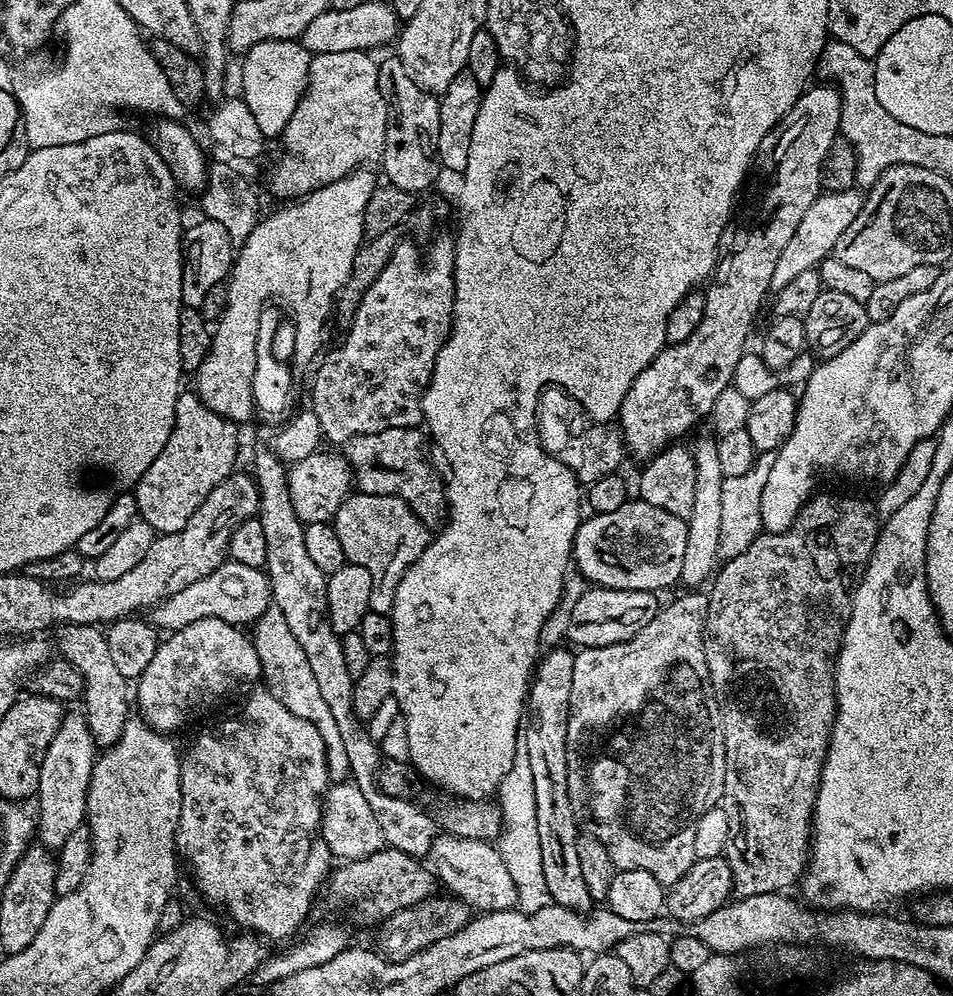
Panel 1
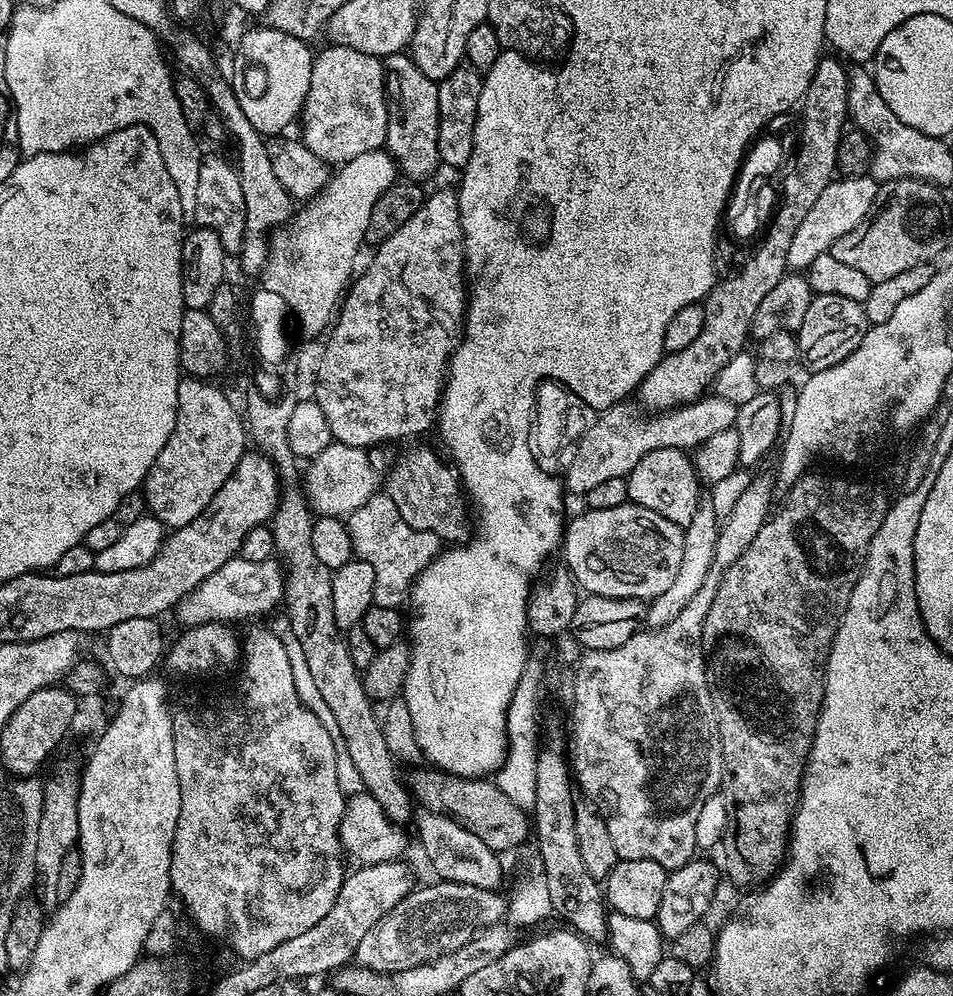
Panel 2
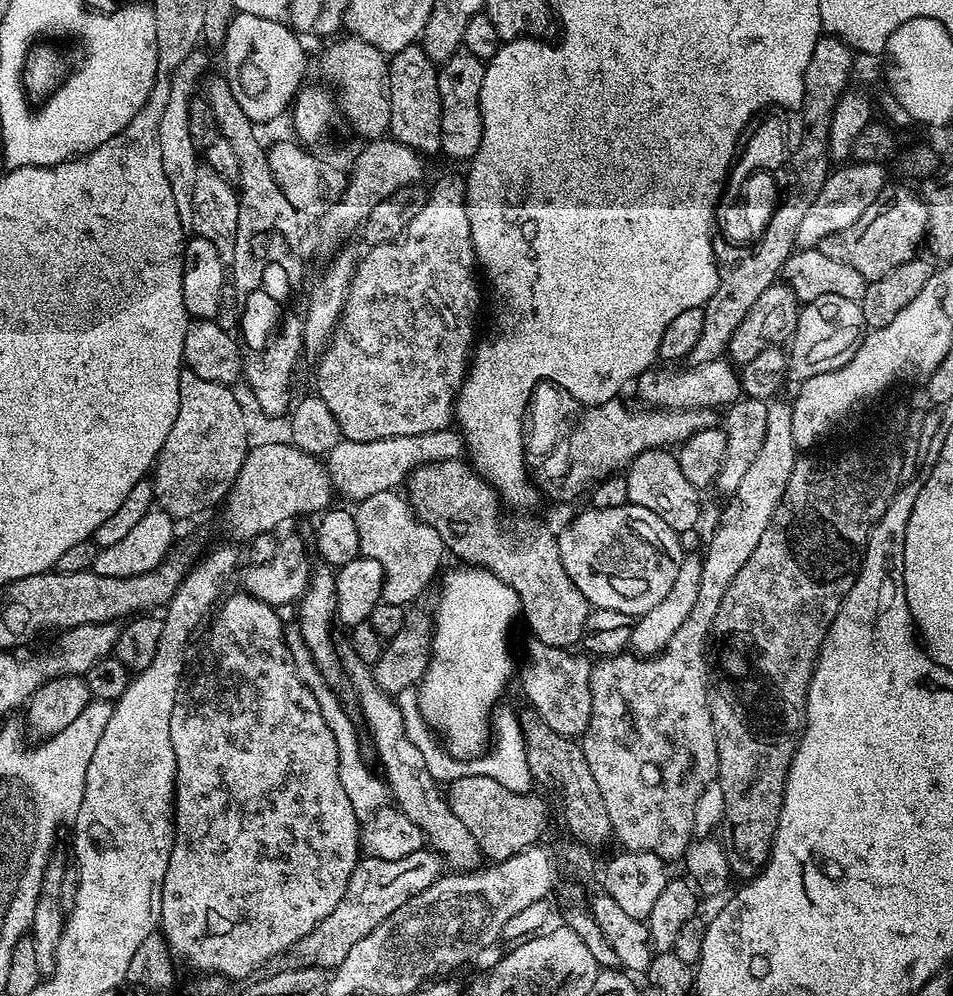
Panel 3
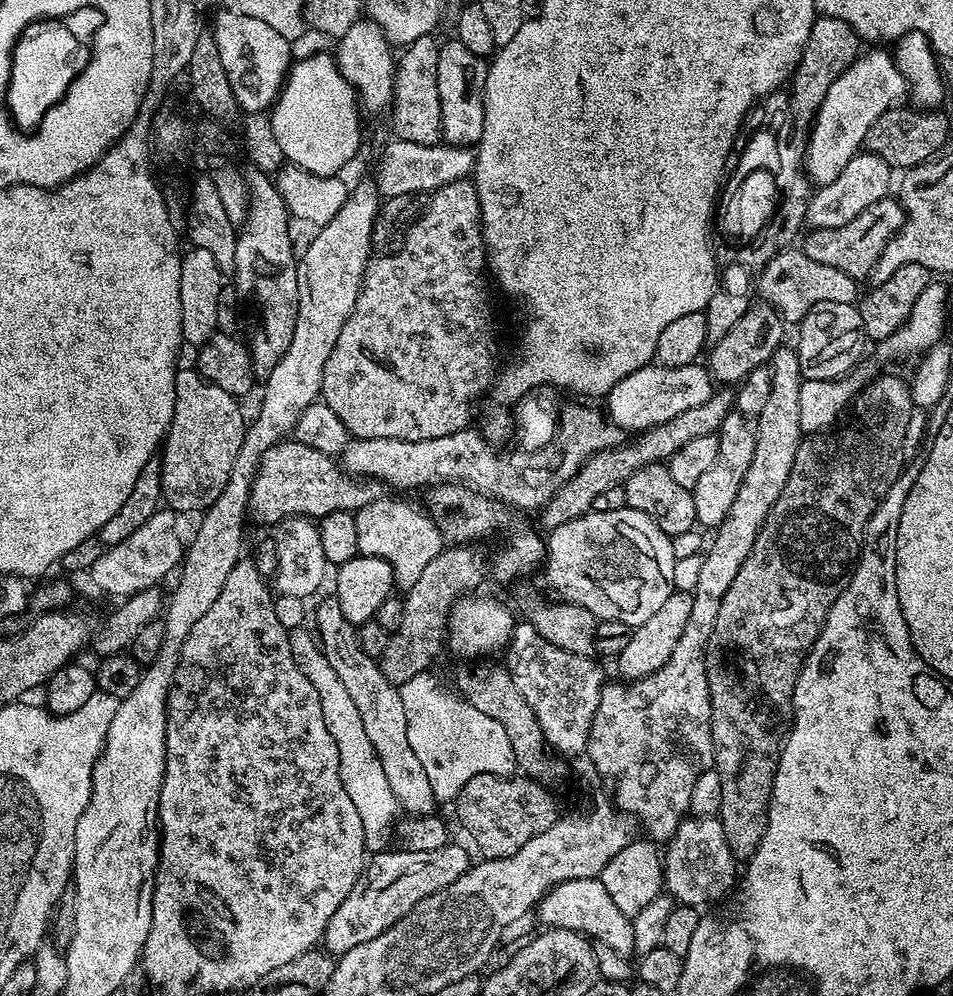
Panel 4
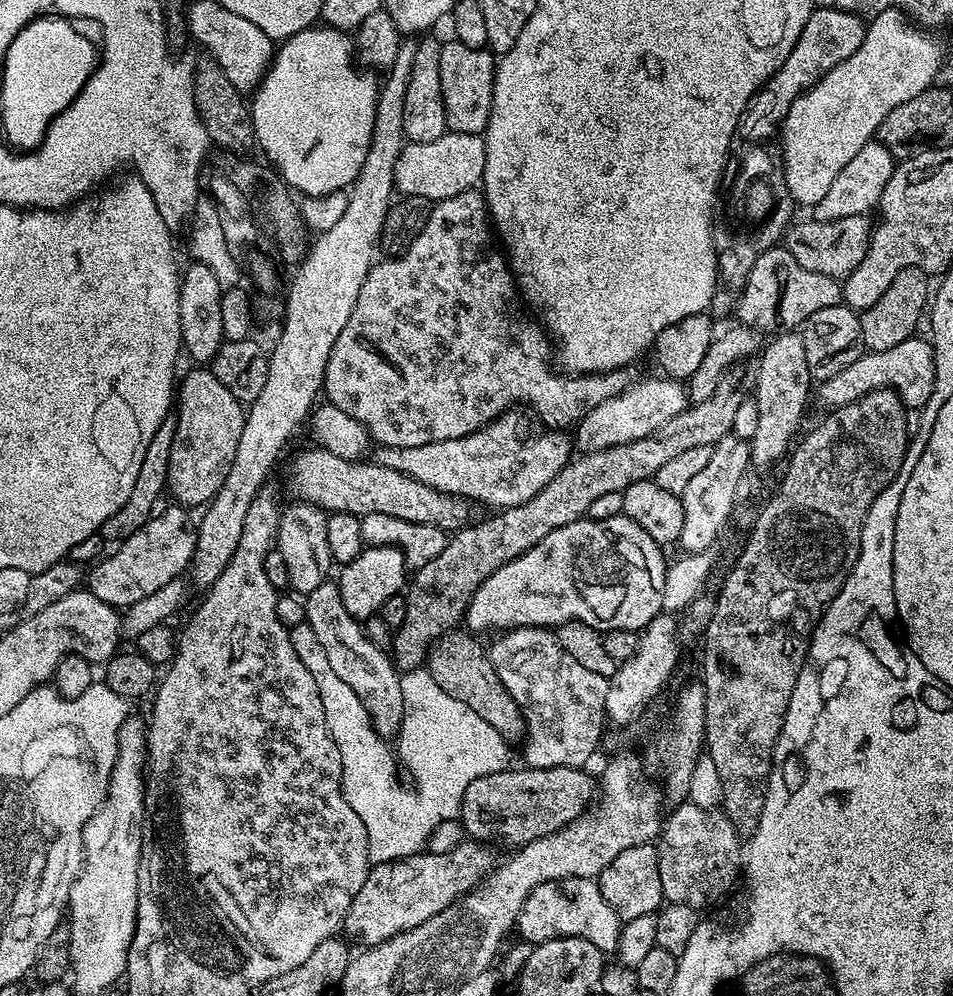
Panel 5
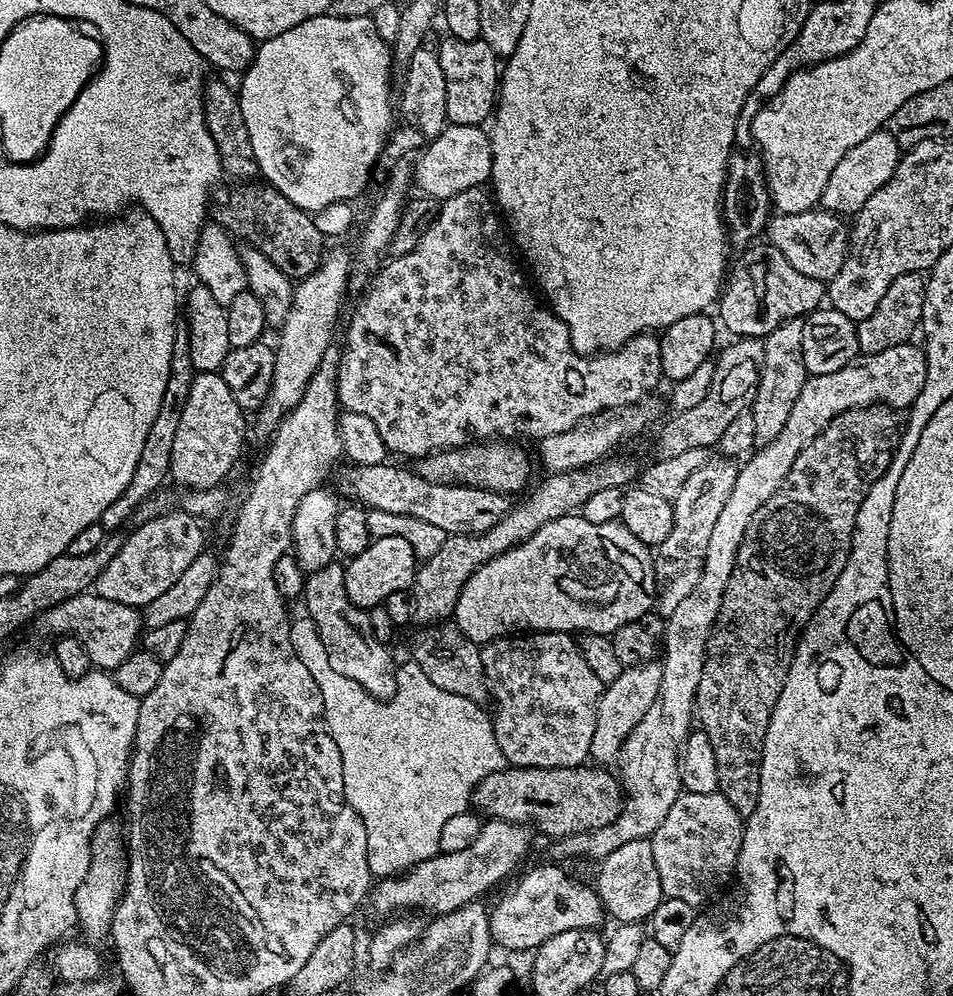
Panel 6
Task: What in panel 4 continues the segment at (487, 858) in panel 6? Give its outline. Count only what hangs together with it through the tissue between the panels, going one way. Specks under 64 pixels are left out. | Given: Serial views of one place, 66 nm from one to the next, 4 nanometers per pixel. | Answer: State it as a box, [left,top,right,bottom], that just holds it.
[322,842,470,957]

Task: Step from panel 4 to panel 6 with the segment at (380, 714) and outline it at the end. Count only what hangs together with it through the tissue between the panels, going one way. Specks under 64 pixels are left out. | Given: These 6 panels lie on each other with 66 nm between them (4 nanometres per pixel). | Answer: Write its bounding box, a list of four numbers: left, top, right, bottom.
[302,562,397,698]

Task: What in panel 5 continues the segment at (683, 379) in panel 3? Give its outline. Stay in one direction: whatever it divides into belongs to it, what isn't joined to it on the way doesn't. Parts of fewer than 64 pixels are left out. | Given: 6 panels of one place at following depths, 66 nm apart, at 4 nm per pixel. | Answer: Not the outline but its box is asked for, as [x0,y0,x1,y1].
[575,377,690,453]

